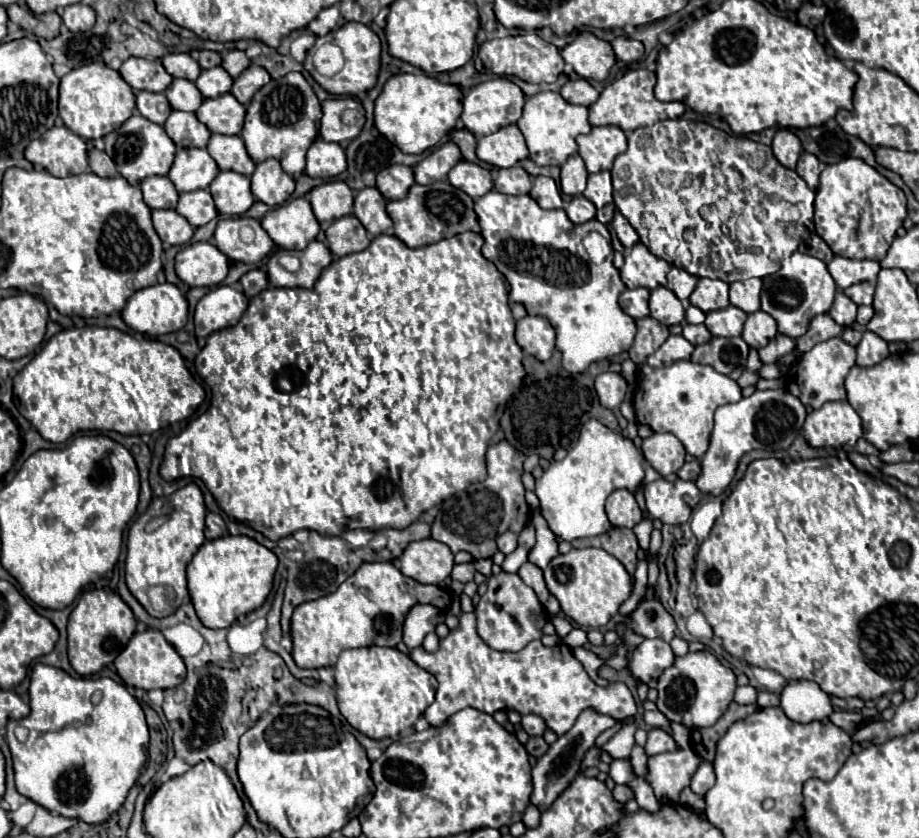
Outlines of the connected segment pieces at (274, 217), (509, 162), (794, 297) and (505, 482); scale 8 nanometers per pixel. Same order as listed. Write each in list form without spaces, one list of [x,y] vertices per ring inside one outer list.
[[[295,198],[269,210],[263,216],[261,226],[267,230],[271,240],[285,250],[303,250],[321,230],[307,198]]]
[[[517,124],[503,126],[495,134],[481,136],[477,142],[477,158],[497,168],[511,168],[527,156],[529,150]]]
[[[793,252],[791,256],[781,260],[781,270],[763,278],[761,290],[761,310],[769,312],[777,320],[777,328],[781,334],[791,338],[799,338],[807,332],[807,326],[813,316],[829,312],[833,298],[837,292],[837,284],[827,272],[827,264],[809,254]]]
[[[501,440],[493,446],[489,446],[487,450],[487,480],[477,482],[469,488],[465,488],[463,492],[451,496],[449,500],[445,500],[441,504],[441,510],[431,526],[431,538],[447,544],[453,554],[457,554],[459,550],[469,552],[475,560],[479,558],[491,558],[497,552],[497,544],[495,538],[507,530],[511,532],[521,532],[523,526],[529,522],[529,506],[525,502],[525,488],[521,482],[521,474],[523,474],[523,462],[525,462],[525,454],[519,452],[517,448],[513,448],[507,440]]]

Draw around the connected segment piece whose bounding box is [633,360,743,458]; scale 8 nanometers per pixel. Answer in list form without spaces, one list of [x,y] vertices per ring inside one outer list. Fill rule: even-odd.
[[[679,360],[665,368],[653,368],[647,364],[641,366],[641,382],[633,398],[633,408],[639,424],[647,424],[655,432],[675,434],[683,442],[687,454],[701,458],[709,446],[715,410],[723,404],[739,402],[741,398],[743,394],[739,384],[729,376],[715,372],[711,366]]]

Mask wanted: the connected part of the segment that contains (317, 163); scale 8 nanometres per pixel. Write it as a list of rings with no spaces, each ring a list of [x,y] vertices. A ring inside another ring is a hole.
[[[315,140],[307,152],[305,172],[311,178],[335,178],[347,168],[345,150],[339,144],[327,144],[325,140]]]

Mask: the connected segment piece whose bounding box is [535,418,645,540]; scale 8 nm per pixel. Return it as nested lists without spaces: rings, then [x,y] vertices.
[[[595,418],[585,422],[579,442],[567,452],[563,460],[553,460],[537,480],[535,494],[541,502],[541,514],[547,520],[551,532],[563,540],[589,538],[607,532],[611,528],[603,510],[607,496],[619,488],[629,492],[639,490],[645,478],[643,462],[643,452],[633,444],[631,438],[607,428]]]

